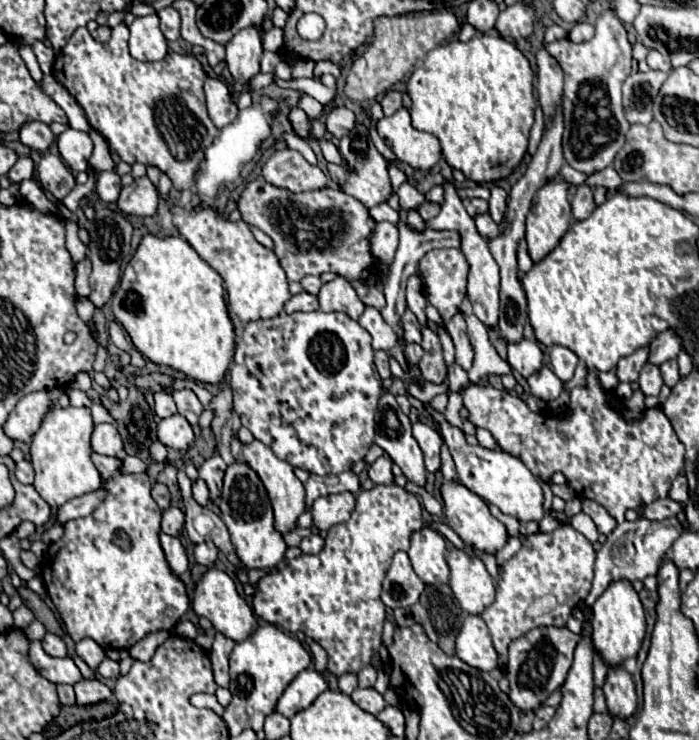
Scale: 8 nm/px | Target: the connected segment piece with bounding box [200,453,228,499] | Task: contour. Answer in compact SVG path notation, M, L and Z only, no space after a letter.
M216 453L212 457L208 457L202 467L200 467L200 477L208 483L208 489L210 489L210 497L216 499L220 497L220 491L222 491L222 479L224 479L224 471L226 471L226 463L224 459Z

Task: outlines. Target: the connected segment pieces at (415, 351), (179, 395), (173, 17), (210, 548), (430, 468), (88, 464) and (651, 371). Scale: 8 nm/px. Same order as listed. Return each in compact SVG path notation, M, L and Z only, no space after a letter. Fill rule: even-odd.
M404 345L404 357L408 359L408 363L410 365L418 365L418 361L420 361L420 357L422 357L422 347L420 345Z
M190 389L174 391L172 397L174 397L176 405L178 405L178 413L184 415L190 421L190 425L196 429L198 427L198 419L200 419L200 415L204 411L204 405L200 403L200 399Z
M166 7L162 11L158 11L158 17L160 17L160 29L164 33L164 37L168 41L174 41L180 37L180 15L176 9L172 7Z
M200 543L194 547L194 559L204 567L212 567L216 561L216 555L218 555L218 549L212 543Z
M414 423L412 425L412 435L418 441L422 453L424 453L424 465L428 473L436 473L440 469L440 445L442 437L432 425L426 423Z
M54 405L40 429L34 433L30 441L30 459L36 471L34 489L40 497L52 507L60 507L72 497L80 497L84 493L92 493L100 487L100 473L92 463L92 449L90 449L90 435L92 435L92 411L90 407L60 407Z
M646 363L644 369L640 371L640 389L644 391L644 395L658 395L660 387L662 387L662 377L660 377L660 369L658 365Z

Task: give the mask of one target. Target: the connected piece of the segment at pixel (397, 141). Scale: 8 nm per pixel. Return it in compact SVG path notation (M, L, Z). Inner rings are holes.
M404 107L390 117L382 117L376 129L396 157L414 169L430 169L442 157L438 137L414 129L410 123L410 113Z

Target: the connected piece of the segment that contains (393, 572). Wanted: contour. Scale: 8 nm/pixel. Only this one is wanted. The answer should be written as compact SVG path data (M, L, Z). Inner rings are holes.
M398 551L384 579L384 591L382 591L384 605L390 609L414 605L422 591L424 583L414 573L408 555L404 551Z

